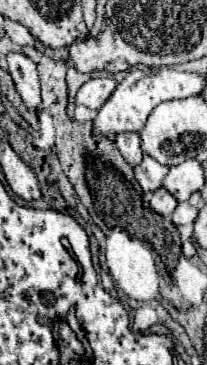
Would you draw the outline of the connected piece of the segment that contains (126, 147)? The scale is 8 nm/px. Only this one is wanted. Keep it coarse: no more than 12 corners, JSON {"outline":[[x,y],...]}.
{"outline":[[119,134],[117,150],[127,164],[137,166],[143,160],[139,134]]}

